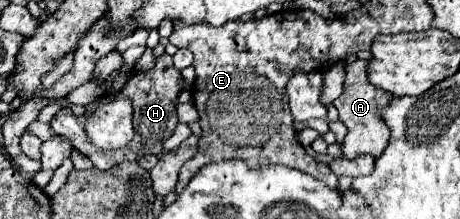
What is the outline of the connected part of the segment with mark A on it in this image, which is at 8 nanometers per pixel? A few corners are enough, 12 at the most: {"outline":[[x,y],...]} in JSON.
{"outline":[[368,61],[346,65],[334,101],[348,127],[344,157],[380,157],[392,95],[368,81]]}

